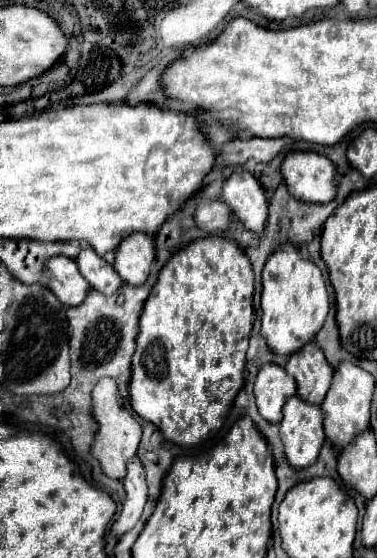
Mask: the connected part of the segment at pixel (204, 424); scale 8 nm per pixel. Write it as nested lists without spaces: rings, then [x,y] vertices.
[[[208,236],[194,240],[184,250],[176,252],[160,270],[158,282],[150,292],[140,316],[140,332],[132,358],[130,404],[132,410],[152,422],[166,440],[192,448],[214,436],[234,402],[234,396],[244,384],[246,350],[252,332],[254,272],[246,254],[234,240]]]

